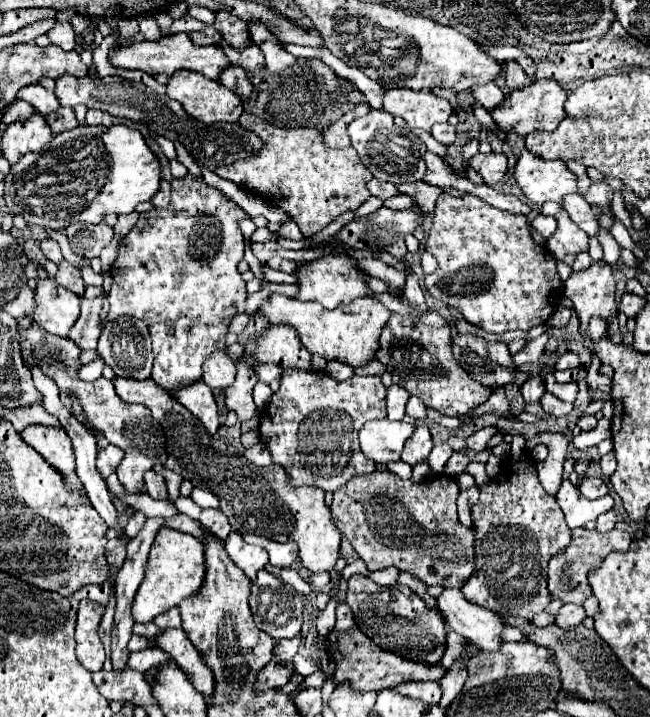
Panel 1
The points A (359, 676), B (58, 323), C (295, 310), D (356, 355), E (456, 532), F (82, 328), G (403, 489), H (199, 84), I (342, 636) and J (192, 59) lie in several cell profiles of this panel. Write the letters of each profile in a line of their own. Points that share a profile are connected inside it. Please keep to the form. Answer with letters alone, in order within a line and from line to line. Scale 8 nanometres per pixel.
A I
B
C D
E G
F
H
J

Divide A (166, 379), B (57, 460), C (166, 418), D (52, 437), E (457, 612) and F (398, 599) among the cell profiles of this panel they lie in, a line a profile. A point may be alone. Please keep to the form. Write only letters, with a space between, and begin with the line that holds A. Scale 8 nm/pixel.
A
B D
C
E
F

